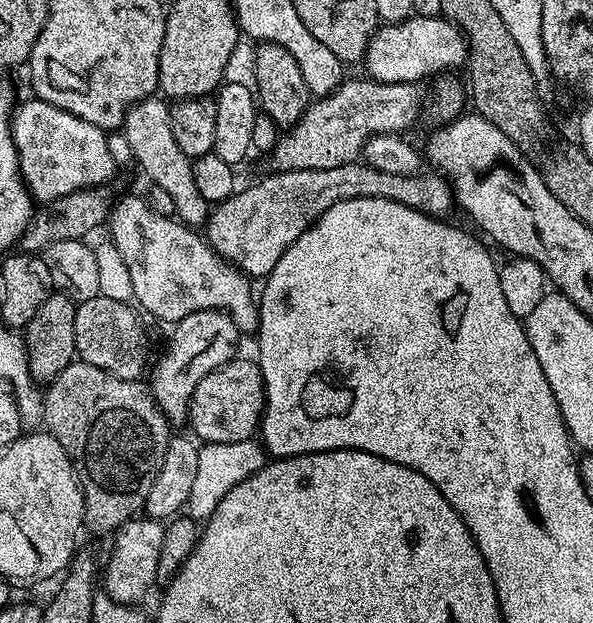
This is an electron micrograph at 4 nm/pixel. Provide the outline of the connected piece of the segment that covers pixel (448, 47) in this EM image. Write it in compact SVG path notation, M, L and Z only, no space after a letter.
M419 16L401 20L399 24L383 23L368 42L364 65L365 75L380 82L404 82L418 84L425 76L446 74L450 68L467 63L468 45L465 36L445 16Z

